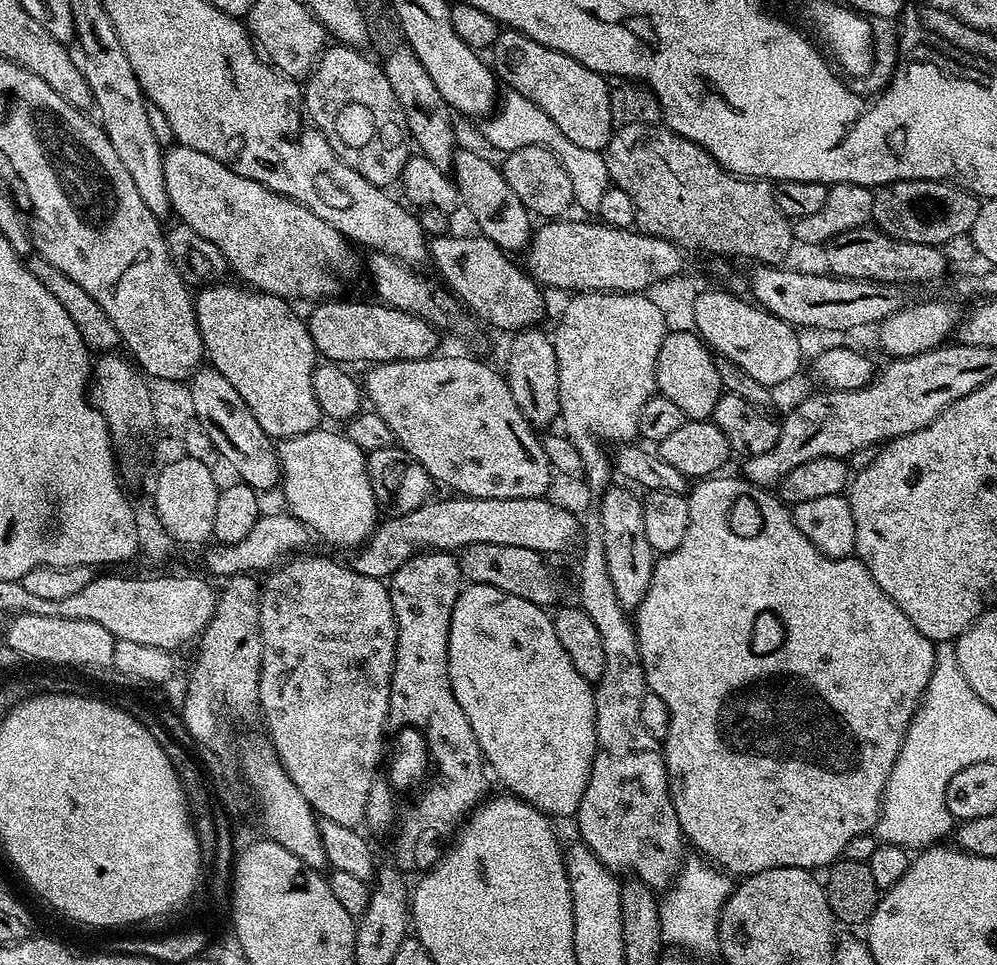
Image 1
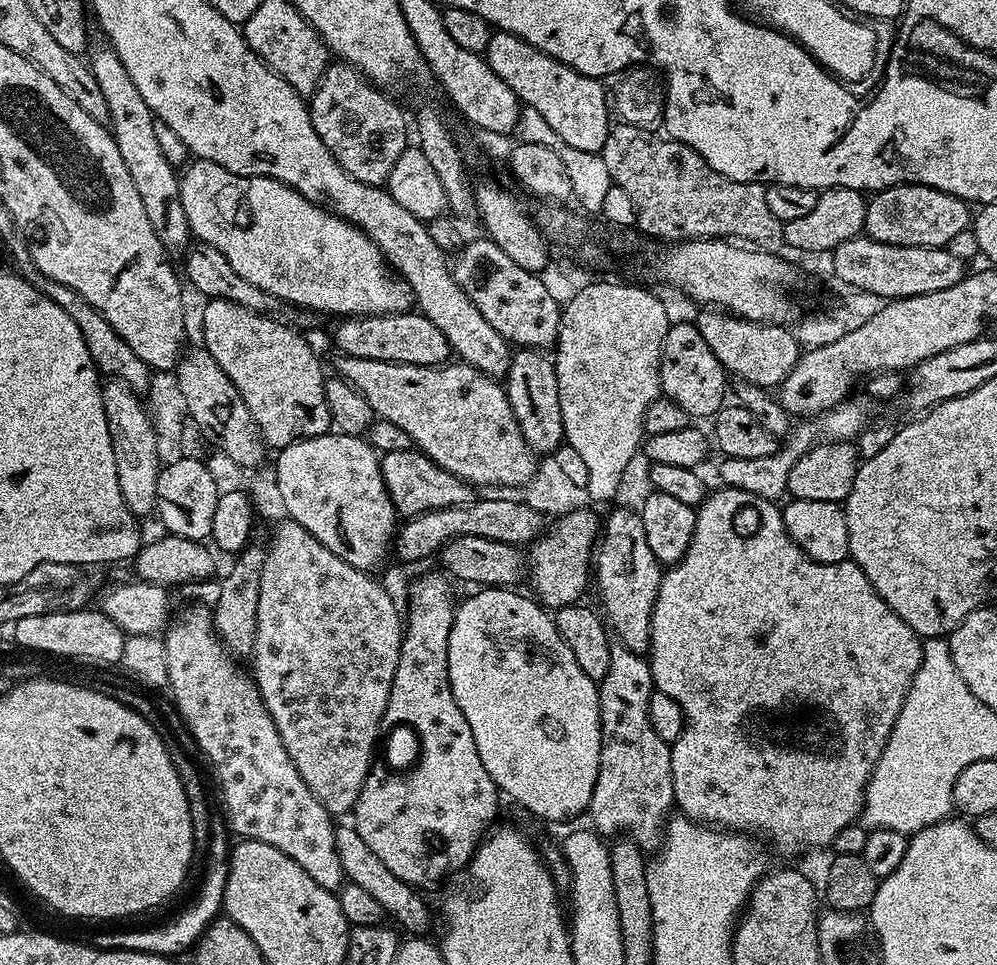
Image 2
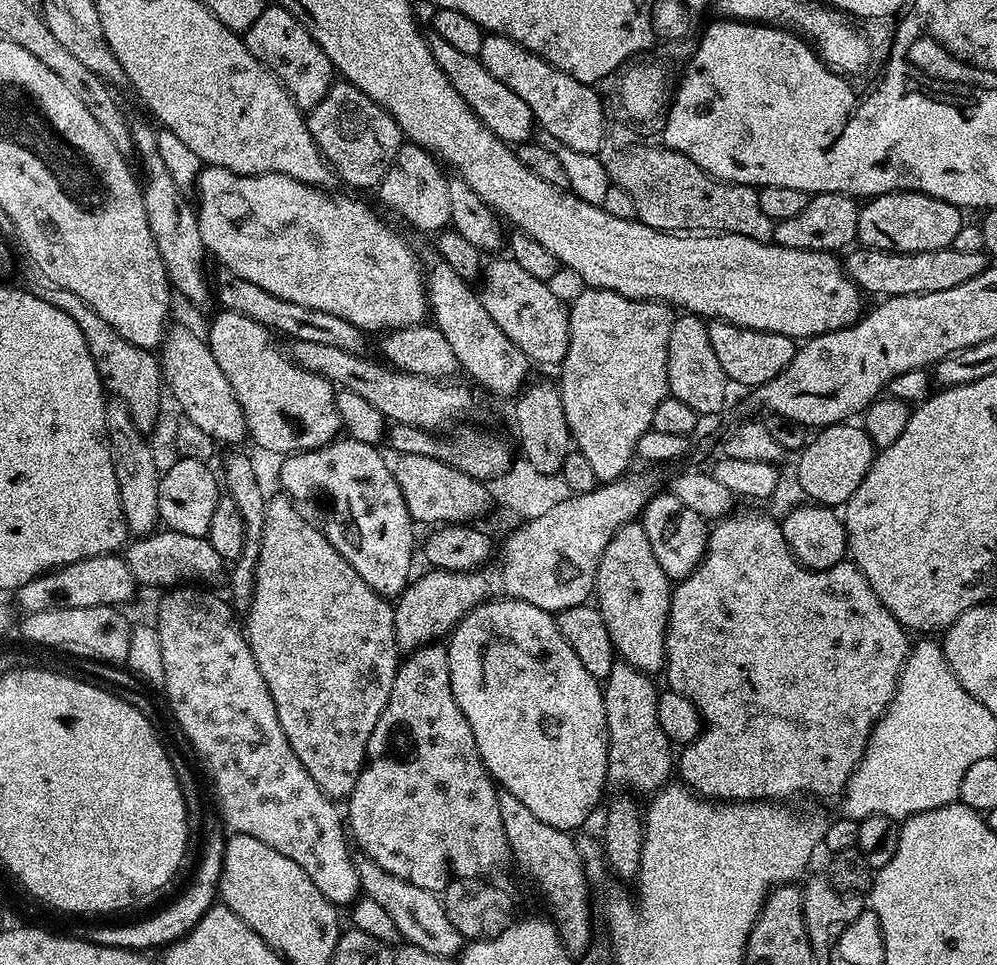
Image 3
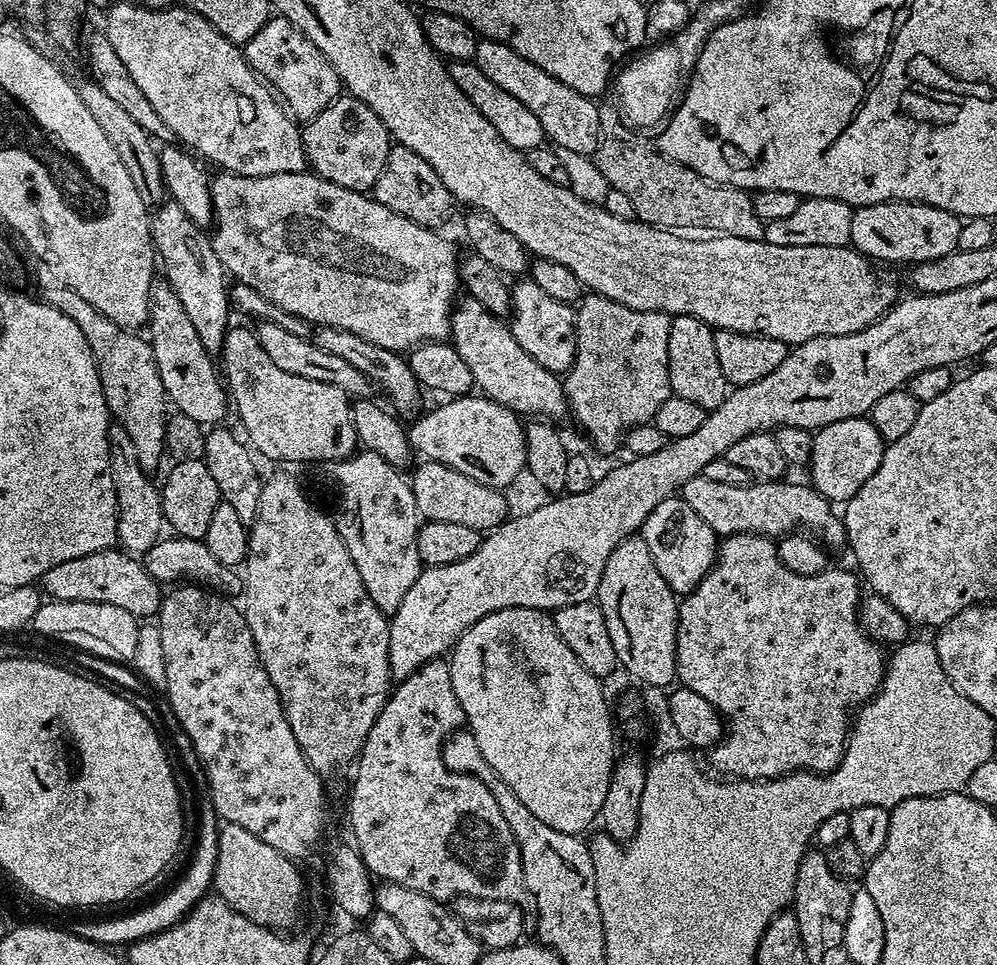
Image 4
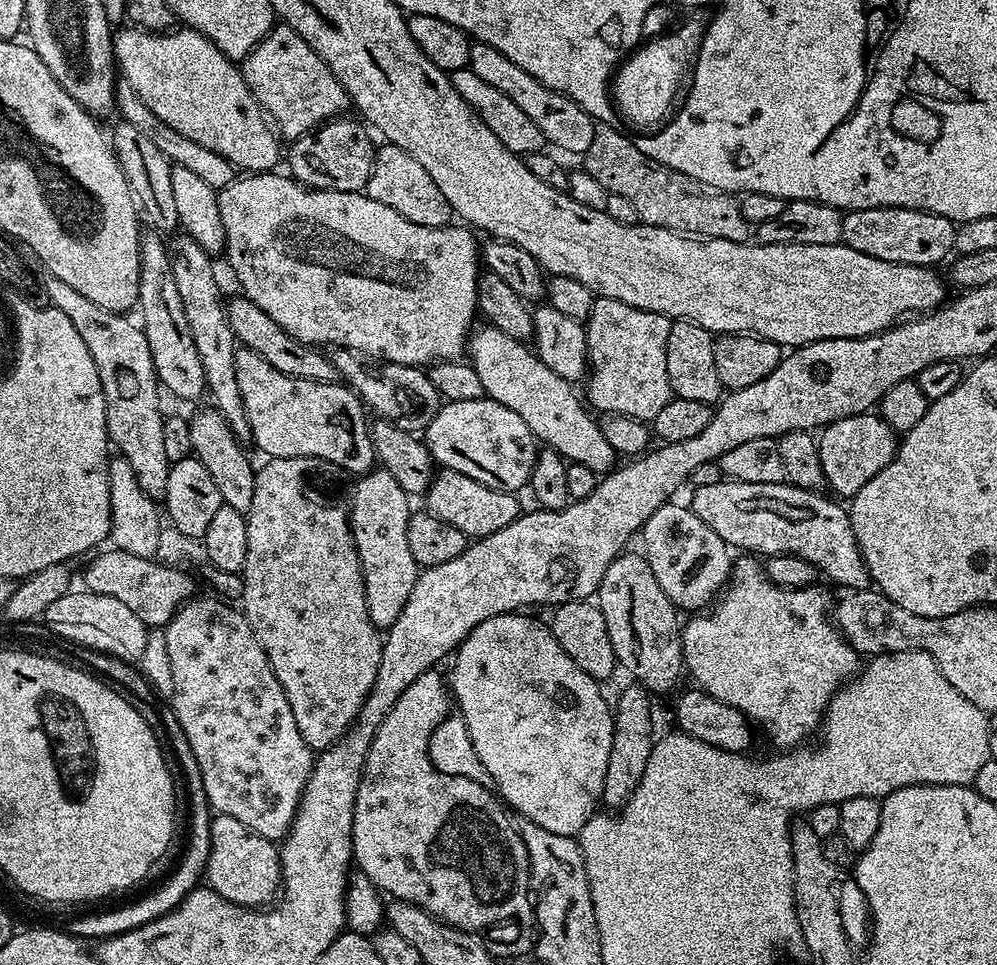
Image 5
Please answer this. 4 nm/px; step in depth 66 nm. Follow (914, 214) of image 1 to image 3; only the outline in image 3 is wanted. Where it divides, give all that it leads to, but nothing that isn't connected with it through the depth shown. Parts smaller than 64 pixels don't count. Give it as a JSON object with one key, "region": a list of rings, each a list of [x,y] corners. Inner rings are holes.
{"region":[[[887,192],[871,197],[861,207],[856,238],[865,248],[918,254],[950,248],[964,223],[965,213],[950,202],[942,202],[921,192]]]}

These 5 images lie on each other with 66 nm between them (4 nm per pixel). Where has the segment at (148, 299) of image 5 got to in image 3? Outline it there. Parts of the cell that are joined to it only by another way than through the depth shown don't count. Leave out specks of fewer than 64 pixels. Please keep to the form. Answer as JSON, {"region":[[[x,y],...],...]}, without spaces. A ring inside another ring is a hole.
{"region":[[[169,327],[164,333],[164,343],[158,349],[158,359],[167,391],[172,391],[177,406],[184,411],[184,420],[194,422],[194,426],[206,430],[206,434],[210,434],[210,438],[221,445],[236,444],[240,439],[245,439],[248,427],[242,406],[234,390],[230,390],[226,374],[222,374],[207,339],[201,333],[199,336],[188,328]]]}

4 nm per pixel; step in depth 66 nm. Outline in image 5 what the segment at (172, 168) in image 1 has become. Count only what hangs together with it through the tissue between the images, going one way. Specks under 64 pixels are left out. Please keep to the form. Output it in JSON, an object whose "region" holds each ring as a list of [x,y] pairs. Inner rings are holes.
{"region":[[[269,170],[259,174],[244,174],[246,176],[234,178],[218,192],[218,206],[222,214],[222,226],[226,226],[226,257],[228,256],[228,264],[232,267],[232,272],[236,275],[236,280],[241,284],[243,295],[247,296],[262,310],[266,310],[266,314],[270,314],[270,318],[274,318],[274,322],[278,322],[278,326],[282,326],[282,330],[286,330],[286,334],[290,334],[301,344],[309,346],[324,346],[320,344],[337,344],[340,348],[349,348],[352,352],[361,352],[364,356],[369,356],[372,362],[387,362],[390,364],[414,364],[417,366],[431,366],[437,362],[456,362],[461,359],[460,356],[465,355],[466,349],[470,344],[470,333],[473,331],[474,323],[472,319],[478,316],[478,303],[476,301],[476,291],[478,290],[478,282],[482,275],[482,252],[478,247],[478,240],[471,236],[473,233],[467,227],[445,226],[435,228],[434,226],[418,226],[418,222],[410,222],[406,218],[402,218],[402,214],[398,214],[398,210],[390,210],[390,206],[382,206],[382,202],[374,202],[374,198],[370,198],[367,194],[360,190],[333,190],[330,188],[313,188],[306,190],[304,185],[297,184],[291,175],[275,176],[275,171]]]}

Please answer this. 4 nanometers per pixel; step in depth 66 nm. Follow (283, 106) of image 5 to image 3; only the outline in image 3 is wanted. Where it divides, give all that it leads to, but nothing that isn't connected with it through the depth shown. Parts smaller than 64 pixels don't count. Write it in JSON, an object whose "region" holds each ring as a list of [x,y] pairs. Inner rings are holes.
{"region":[[[265,6],[262,14],[258,14],[258,22],[243,33],[242,39],[246,50],[250,50],[259,64],[277,76],[300,109],[311,110],[332,89],[334,69],[330,58],[308,33],[306,26],[284,8]]]}

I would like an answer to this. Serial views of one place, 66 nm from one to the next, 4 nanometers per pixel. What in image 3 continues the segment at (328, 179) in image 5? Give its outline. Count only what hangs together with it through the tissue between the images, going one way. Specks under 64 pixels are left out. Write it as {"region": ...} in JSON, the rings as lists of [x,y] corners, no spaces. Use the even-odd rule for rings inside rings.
{"region":[[[347,82],[333,83],[332,89],[307,113],[308,129],[324,155],[328,167],[352,188],[375,189],[390,170],[406,137],[398,122],[378,102],[374,102],[358,86]]]}

